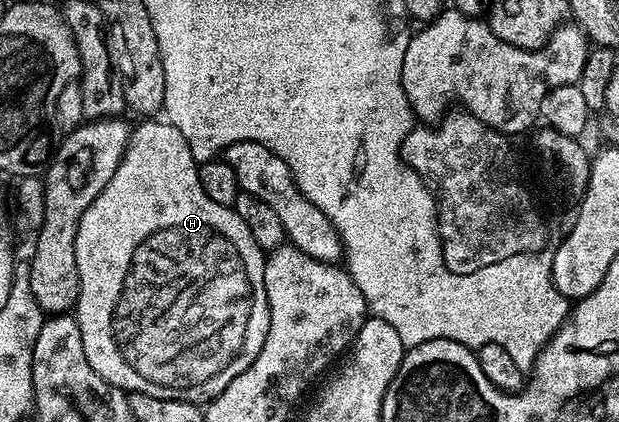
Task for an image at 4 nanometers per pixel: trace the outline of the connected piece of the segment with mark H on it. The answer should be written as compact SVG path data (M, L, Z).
M142 120L139 126L133 127L130 142L126 145L122 159L116 172L112 172L112 180L90 204L78 221L74 236L76 250L76 268L78 269L78 305L76 317L80 328L80 340L84 344L84 356L88 364L110 386L117 386L119 391L130 394L147 394L164 400L184 400L195 404L209 403L244 368L248 368L256 360L264 340L268 336L270 309L264 292L264 268L266 254L252 240L252 232L248 232L248 224L240 220L235 210L224 204L216 204L204 196L204 188L200 188L198 175L199 163L194 161L192 152L180 136L175 126L165 120Z

